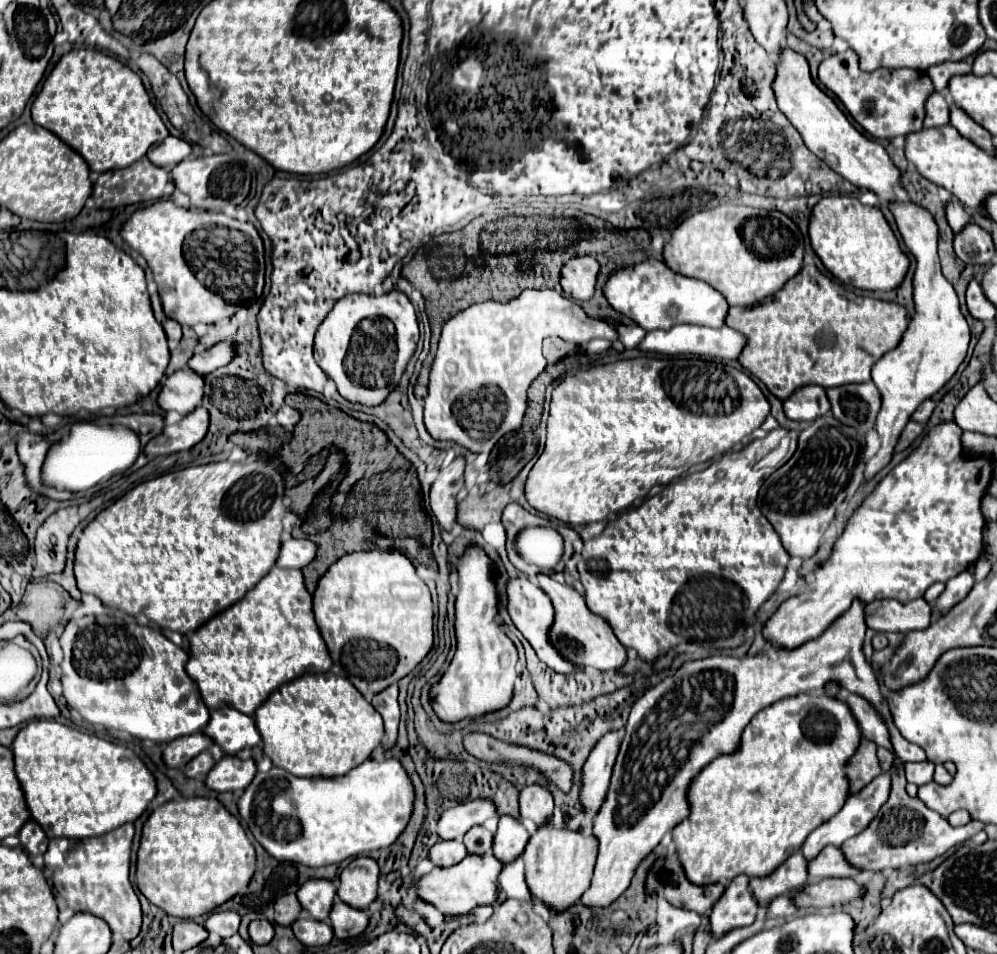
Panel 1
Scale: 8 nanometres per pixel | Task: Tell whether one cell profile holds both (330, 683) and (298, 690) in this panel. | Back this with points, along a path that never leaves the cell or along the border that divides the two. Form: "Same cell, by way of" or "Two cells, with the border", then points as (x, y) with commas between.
Same cell, by way of (306, 696)

